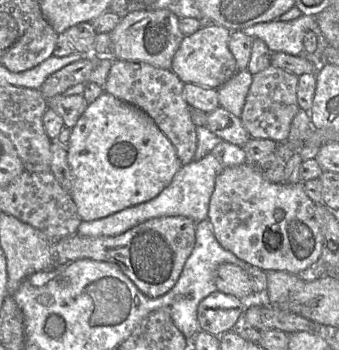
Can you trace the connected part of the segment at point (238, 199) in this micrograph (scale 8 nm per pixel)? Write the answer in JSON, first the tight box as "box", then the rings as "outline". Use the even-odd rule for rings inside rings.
{"box":[207,162,323,275],"outline":[[[246,162],[226,168],[216,177],[207,220],[218,243],[240,260],[265,272],[275,270],[299,275],[314,268],[322,252],[323,235],[315,220],[315,206],[305,193],[302,181],[272,183],[265,179],[261,168]]]}

